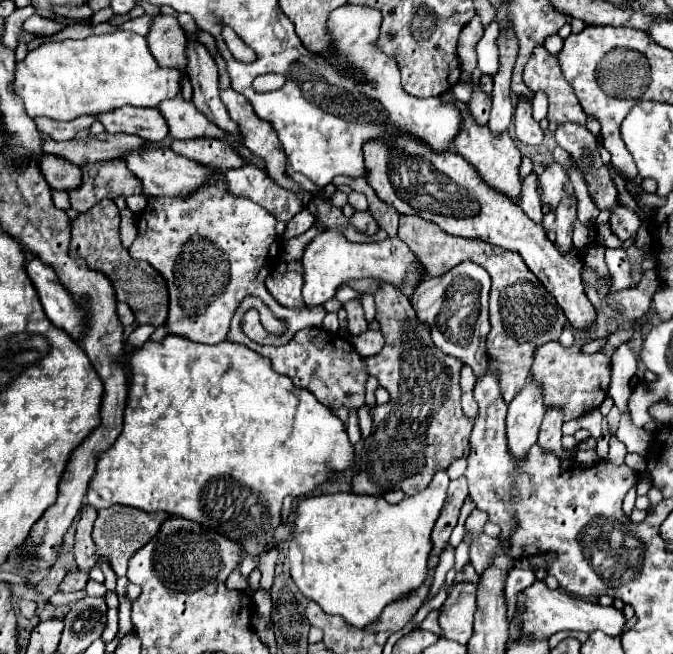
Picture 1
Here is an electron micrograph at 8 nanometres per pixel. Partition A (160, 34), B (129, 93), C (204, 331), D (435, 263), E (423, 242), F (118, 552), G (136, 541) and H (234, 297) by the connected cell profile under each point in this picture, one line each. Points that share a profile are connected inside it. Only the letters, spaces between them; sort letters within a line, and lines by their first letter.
A
B
C H
D E
F G

